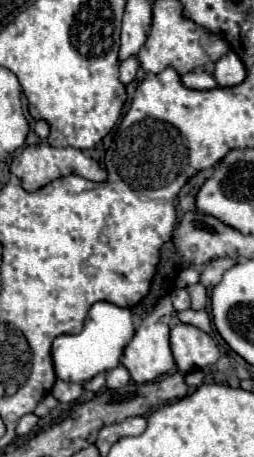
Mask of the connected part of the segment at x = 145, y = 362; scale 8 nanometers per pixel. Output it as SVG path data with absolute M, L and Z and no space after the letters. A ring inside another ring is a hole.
M170 296L160 298L156 308L142 320L142 324L134 332L132 340L126 344L126 348L122 352L122 364L128 368L128 372L136 384L156 380L158 376L162 376L174 368L174 358L170 352L170 342L168 342L168 332L170 332L168 322L172 318L172 312L174 312L174 306L172 306Z

